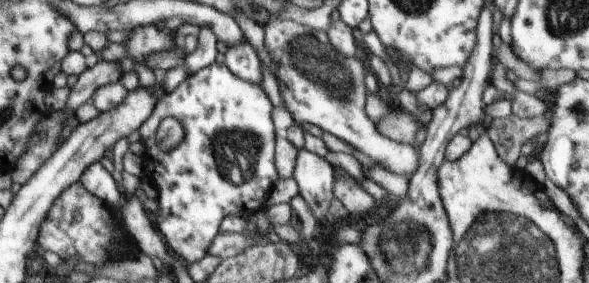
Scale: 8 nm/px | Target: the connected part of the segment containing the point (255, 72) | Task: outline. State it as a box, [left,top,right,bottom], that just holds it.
[224,42,263,85]

